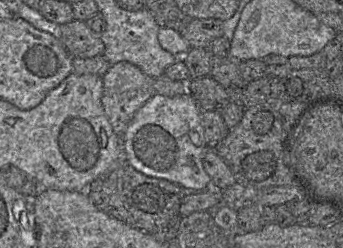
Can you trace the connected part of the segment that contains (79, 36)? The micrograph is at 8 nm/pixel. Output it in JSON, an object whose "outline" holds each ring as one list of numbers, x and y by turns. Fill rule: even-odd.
{"outline":[[73,19,61,25,60,41,72,58,89,58,103,55,101,36,85,21]]}

